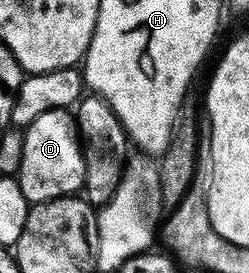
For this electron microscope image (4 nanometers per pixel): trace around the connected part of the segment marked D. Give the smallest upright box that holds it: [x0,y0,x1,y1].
[16,110,85,203]

